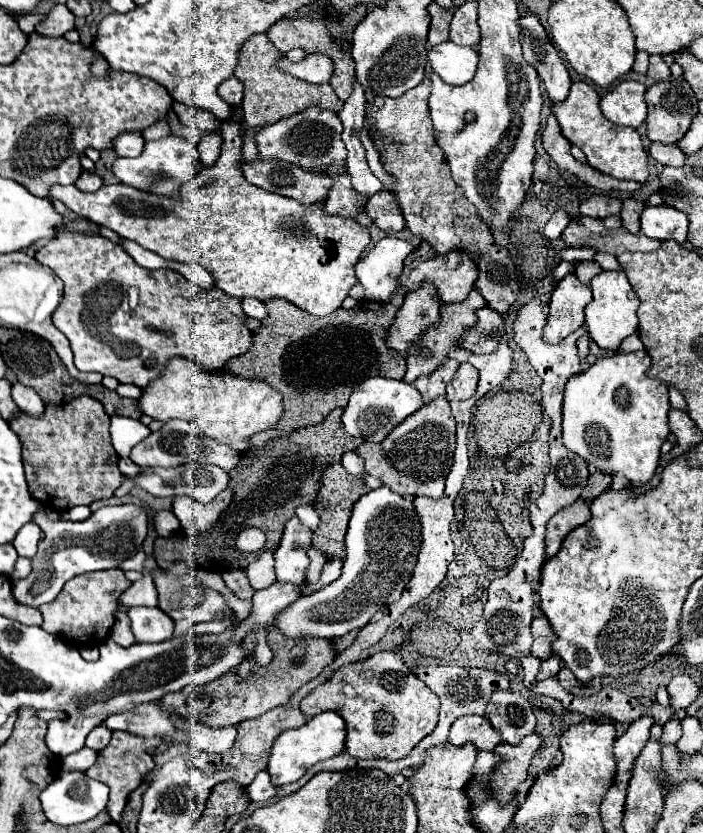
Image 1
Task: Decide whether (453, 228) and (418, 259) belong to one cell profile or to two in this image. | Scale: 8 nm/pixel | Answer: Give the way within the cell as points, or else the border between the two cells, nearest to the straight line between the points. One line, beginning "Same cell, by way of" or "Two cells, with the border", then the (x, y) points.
Two cells, with the border (423, 243), (429, 244), (433, 252), (439, 256), (444, 256), (452, 251), (465, 251), (469, 254), (478, 270), (474, 289)

